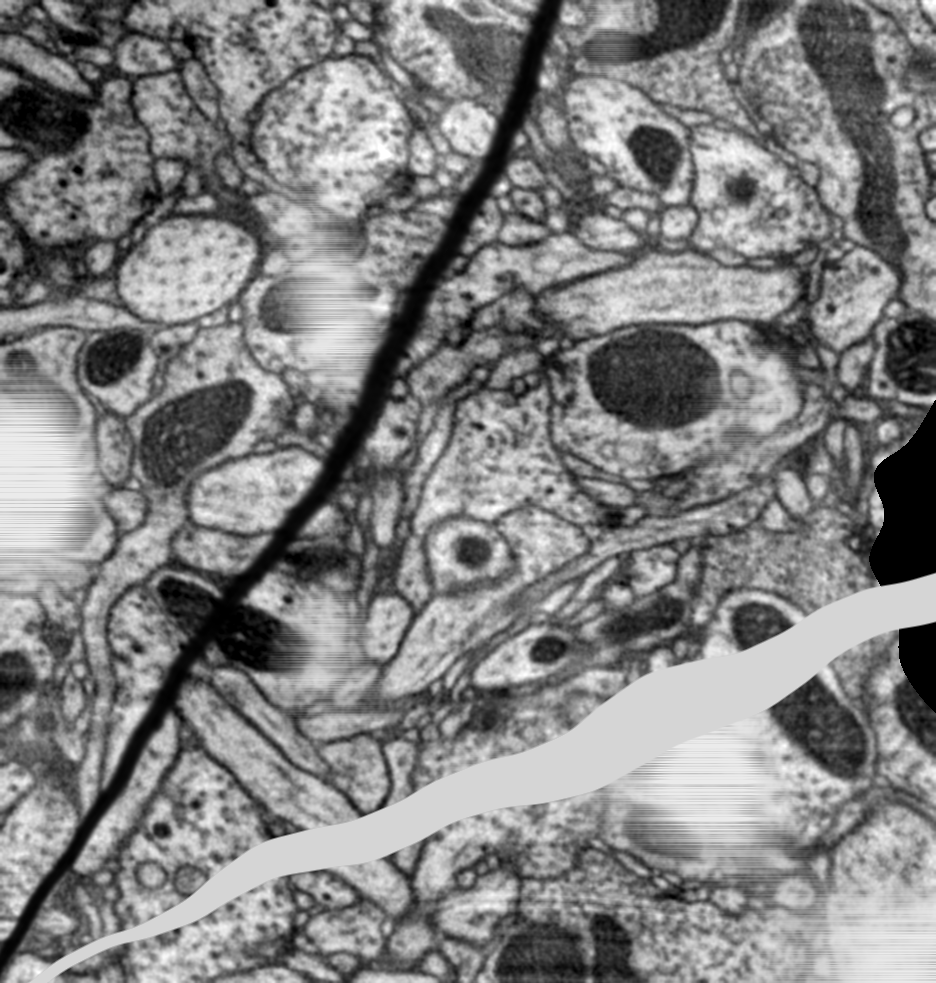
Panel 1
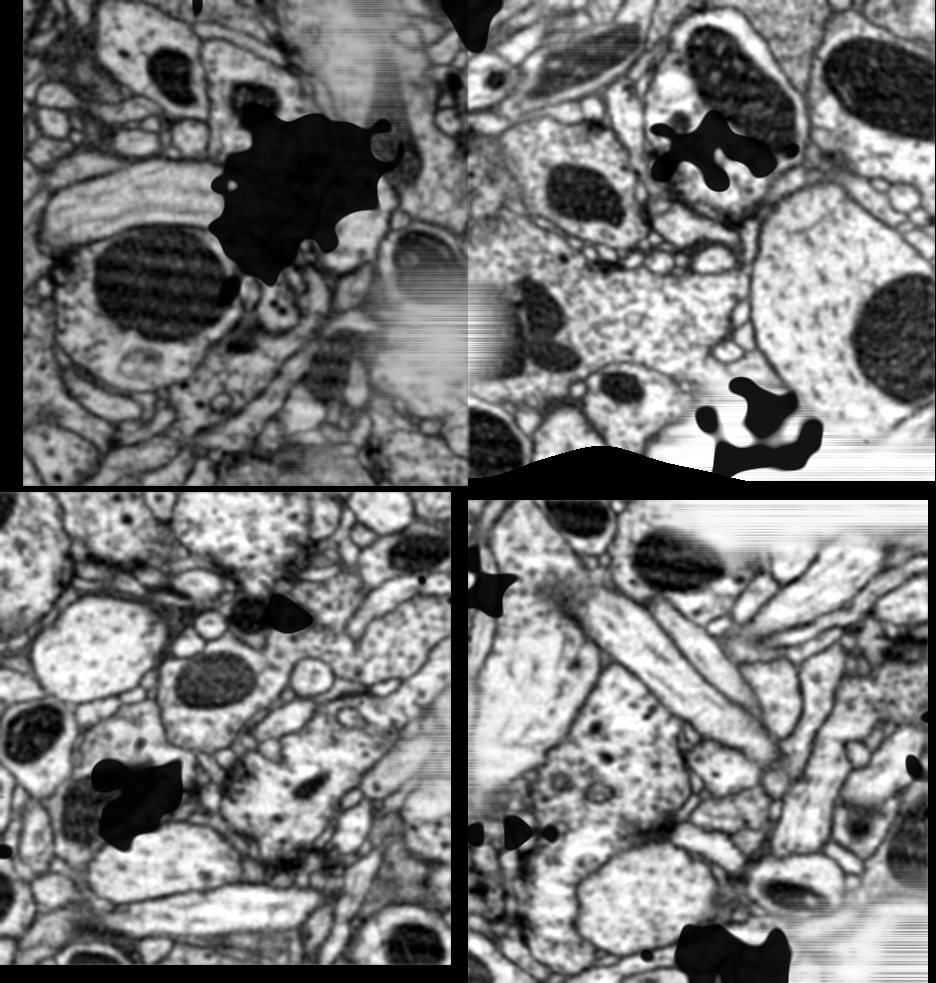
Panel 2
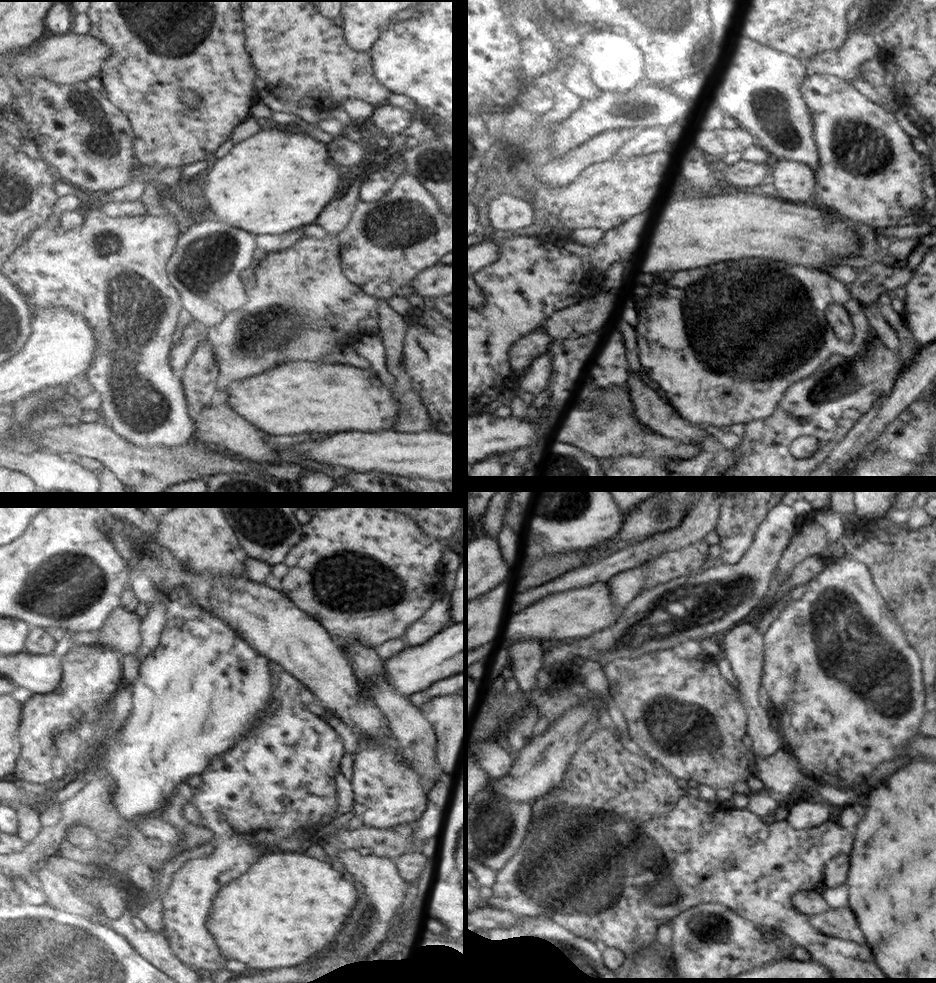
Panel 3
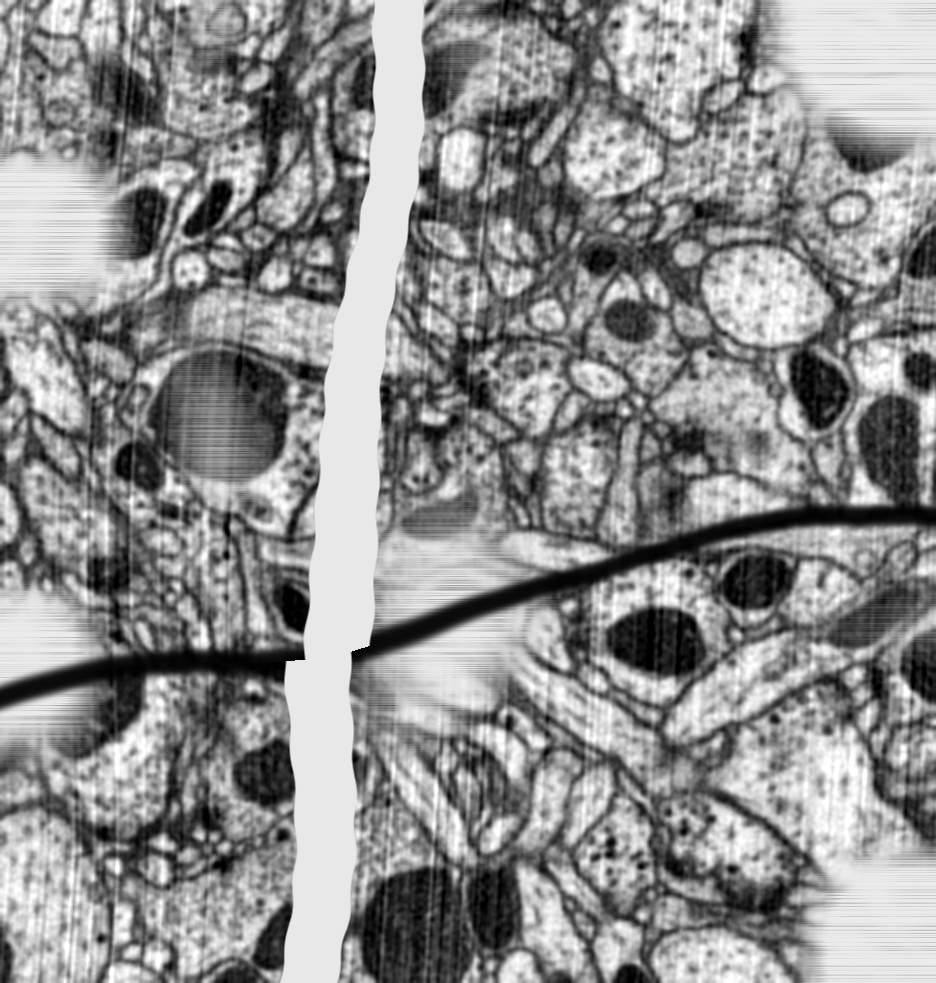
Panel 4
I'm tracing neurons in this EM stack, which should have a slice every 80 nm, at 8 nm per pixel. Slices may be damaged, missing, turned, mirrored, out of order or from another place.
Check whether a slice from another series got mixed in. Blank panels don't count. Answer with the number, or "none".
none

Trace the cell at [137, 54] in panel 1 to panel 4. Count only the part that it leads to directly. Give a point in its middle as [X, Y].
[767, 76]

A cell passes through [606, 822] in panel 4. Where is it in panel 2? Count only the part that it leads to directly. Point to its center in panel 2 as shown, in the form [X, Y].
[725, 771]

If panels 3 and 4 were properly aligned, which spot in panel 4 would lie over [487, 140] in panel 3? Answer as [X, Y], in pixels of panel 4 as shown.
[570, 246]

